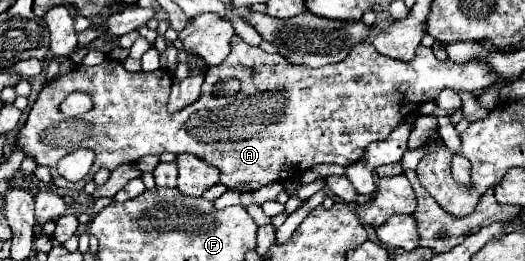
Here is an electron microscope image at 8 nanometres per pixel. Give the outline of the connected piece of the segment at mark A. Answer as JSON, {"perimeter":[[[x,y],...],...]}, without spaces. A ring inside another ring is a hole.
{"perimeter":[[[236,38],[236,40],[232,40],[232,52],[228,54],[228,58],[226,58],[222,64],[218,64],[218,66],[206,68],[206,80],[204,80],[204,84],[202,84],[202,96],[200,96],[196,102],[192,102],[190,106],[186,106],[184,110],[178,110],[178,112],[174,112],[174,114],[166,110],[166,106],[168,106],[168,96],[170,96],[170,86],[172,86],[172,76],[170,76],[168,70],[162,70],[162,68],[160,68],[160,70],[154,70],[154,72],[126,72],[126,70],[122,68],[122,64],[120,64],[118,60],[112,60],[112,58],[106,58],[106,60],[104,60],[102,64],[98,64],[98,66],[76,66],[70,74],[66,74],[66,76],[62,76],[60,80],[54,80],[50,86],[44,86],[44,88],[42,88],[42,92],[38,94],[36,104],[34,104],[32,110],[30,110],[30,116],[28,116],[28,120],[26,120],[26,126],[24,126],[24,128],[20,130],[20,134],[18,134],[16,144],[22,146],[22,148],[26,150],[28,156],[34,156],[38,164],[44,164],[44,166],[50,168],[52,180],[54,180],[56,186],[68,188],[68,190],[82,190],[82,188],[84,188],[84,182],[90,182],[90,180],[94,178],[94,174],[96,174],[100,168],[114,170],[114,168],[118,168],[120,164],[138,162],[138,160],[140,160],[142,156],[146,156],[146,154],[156,154],[156,156],[160,156],[162,152],[174,152],[174,154],[188,152],[188,154],[198,156],[198,158],[204,160],[206,164],[216,166],[216,168],[220,170],[220,184],[224,184],[228,190],[236,190],[236,192],[256,192],[256,190],[260,190],[262,186],[272,184],[272,182],[278,182],[278,180],[296,180],[296,178],[300,178],[306,170],[310,170],[312,166],[318,166],[318,164],[340,164],[340,166],[350,166],[350,164],[358,162],[358,160],[364,156],[368,144],[386,140],[386,138],[392,134],[392,130],[398,128],[398,124],[402,122],[402,118],[410,116],[410,112],[414,112],[424,100],[436,100],[438,94],[440,94],[444,88],[450,88],[450,90],[454,90],[454,92],[458,92],[458,94],[460,94],[460,92],[474,92],[474,90],[480,90],[480,88],[488,88],[490,84],[496,84],[498,80],[500,80],[500,78],[498,78],[496,74],[492,74],[492,70],[488,70],[488,66],[484,66],[484,62],[464,62],[464,64],[454,64],[454,62],[450,62],[450,60],[438,62],[438,60],[434,58],[434,54],[432,54],[432,48],[424,48],[424,46],[418,46],[418,48],[416,48],[414,60],[404,62],[404,60],[394,60],[394,58],[382,56],[382,54],[376,52],[372,44],[362,42],[362,44],[352,46],[350,52],[348,52],[348,56],[346,56],[342,62],[338,62],[338,64],[328,64],[328,66],[322,66],[322,68],[310,68],[310,66],[302,66],[302,64],[300,64],[300,66],[294,66],[294,64],[290,64],[282,54],[268,54],[268,52],[264,52],[260,46],[250,46],[250,44],[246,44],[244,40]],[[248,68],[254,68],[254,70],[256,70],[256,76],[248,76]],[[224,76],[234,76],[234,78],[238,78],[238,80],[242,82],[242,92],[240,92],[238,96],[234,96],[234,98],[222,98],[222,100],[216,98],[216,96],[212,96],[212,86],[214,86],[216,78],[224,78]],[[72,92],[84,92],[84,94],[88,94],[88,96],[92,98],[92,102],[94,102],[94,108],[88,110],[86,114],[78,116],[78,118],[66,118],[66,116],[58,110],[58,104],[60,104],[68,94],[72,94]],[[78,148],[90,148],[90,150],[94,150],[94,152],[96,152],[96,160],[94,160],[94,166],[92,166],[90,174],[88,174],[84,180],[80,180],[80,182],[68,182],[68,180],[64,180],[64,178],[58,174],[56,164],[58,164],[64,156],[72,154],[72,152],[78,150]]]}

